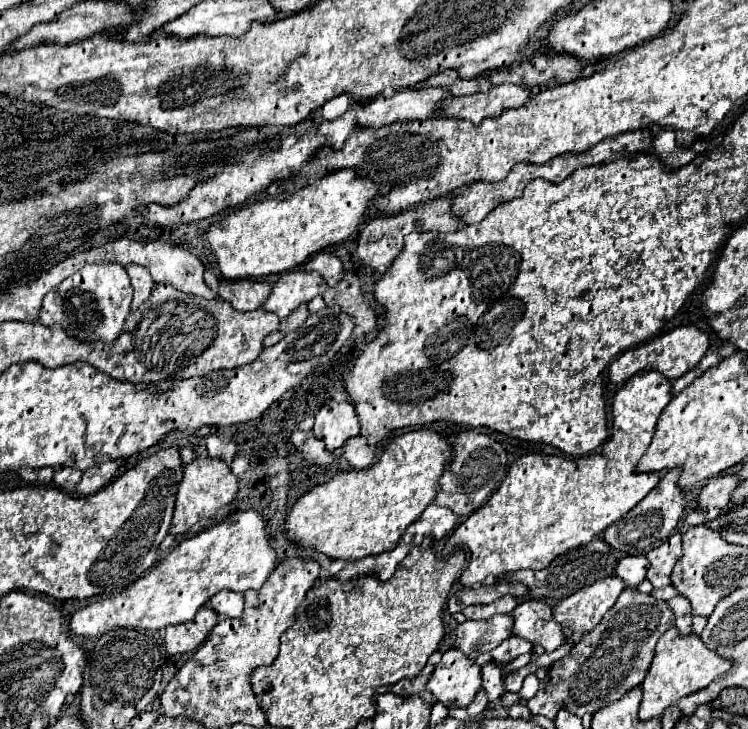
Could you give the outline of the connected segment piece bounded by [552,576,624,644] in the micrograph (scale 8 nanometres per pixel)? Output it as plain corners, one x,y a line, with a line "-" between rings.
608,576
560,600
554,606
552,616
562,624
564,640
568,644
578,644
614,606
622,590
624,582
616,576

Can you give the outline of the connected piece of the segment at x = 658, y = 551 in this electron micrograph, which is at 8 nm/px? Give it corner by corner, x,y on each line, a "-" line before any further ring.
676,532
664,544
660,544
658,548
654,548
646,554
646,558
650,560
646,578
652,582
654,588
662,588
662,586
670,584
670,572
672,572
674,564
682,558
682,542
680,540
682,540
682,534

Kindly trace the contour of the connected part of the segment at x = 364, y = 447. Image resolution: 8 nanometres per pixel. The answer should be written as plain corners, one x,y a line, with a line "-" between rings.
354,436
344,444
344,454
342,458
348,460
354,468
364,470
374,464
374,448
368,446
368,440
364,436

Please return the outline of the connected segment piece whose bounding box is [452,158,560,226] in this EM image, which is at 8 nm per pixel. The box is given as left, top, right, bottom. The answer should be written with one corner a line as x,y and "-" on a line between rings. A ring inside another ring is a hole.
560,158
556,162
550,160
546,162
544,166
536,166
536,164
516,164
512,170
510,170
510,176
506,176
506,180
502,182
474,182
470,184
466,190
462,190
460,194
456,194
452,198
452,214
458,218
458,222
462,226
468,226
468,224
478,224
488,212
492,212
496,206
500,206
502,202
508,202
512,198
518,198
520,192
524,190
524,186
534,180
534,178
544,178
544,180
550,180
550,182
558,182
560,180

